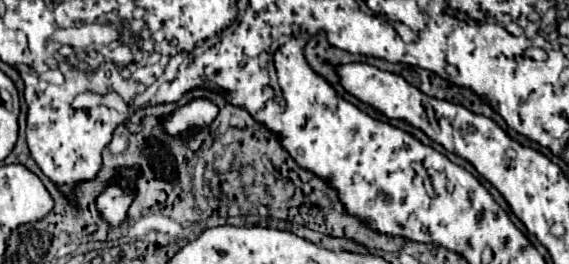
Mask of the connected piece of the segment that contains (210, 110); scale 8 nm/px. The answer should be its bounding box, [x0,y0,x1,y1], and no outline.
[164,100,218,134]

